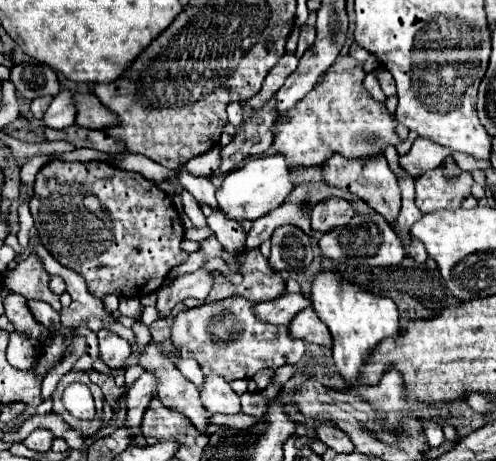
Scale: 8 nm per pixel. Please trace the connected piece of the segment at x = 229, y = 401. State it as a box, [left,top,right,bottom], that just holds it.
[202,374,240,414]

